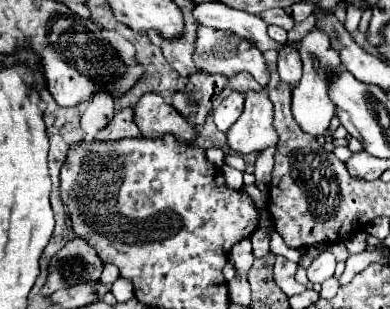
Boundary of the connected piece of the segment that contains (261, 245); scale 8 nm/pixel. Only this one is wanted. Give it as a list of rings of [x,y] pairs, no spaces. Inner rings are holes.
[[[256,229],[252,235],[252,247],[254,247],[254,257],[266,257],[270,253],[270,229]]]

